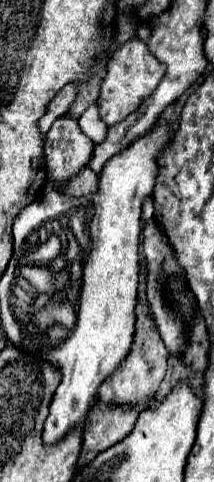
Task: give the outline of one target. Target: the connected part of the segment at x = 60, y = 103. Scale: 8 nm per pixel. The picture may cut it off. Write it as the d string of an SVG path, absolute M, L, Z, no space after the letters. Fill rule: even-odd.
M67 84L64 86L55 96L55 98L49 103L47 108L47 114L43 116L41 120L41 132L47 134L47 130L51 128L51 124L57 120L60 116L68 112L69 106L75 100L77 96L77 86L75 84Z

